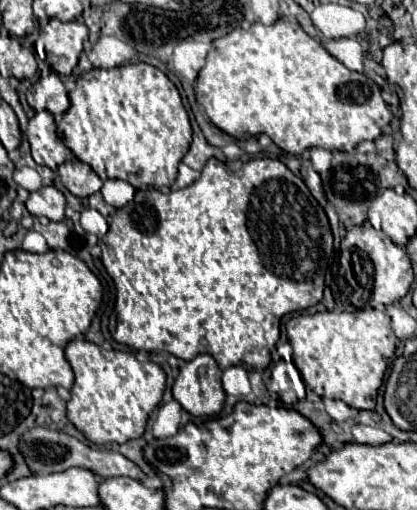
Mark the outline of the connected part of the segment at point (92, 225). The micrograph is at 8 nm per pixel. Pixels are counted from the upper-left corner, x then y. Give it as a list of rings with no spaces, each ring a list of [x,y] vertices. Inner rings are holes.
[[[85,209],[81,211],[81,227],[87,233],[93,233],[97,237],[103,237],[107,233],[107,221],[97,209]]]

